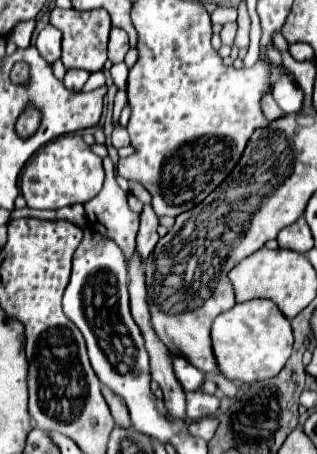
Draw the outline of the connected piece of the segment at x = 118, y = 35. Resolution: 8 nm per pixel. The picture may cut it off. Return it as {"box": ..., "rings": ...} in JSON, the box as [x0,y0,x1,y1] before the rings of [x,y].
{"box":[108,27,128,63],"rings":[[[112,27],[110,31],[110,41],[108,41],[108,59],[112,63],[124,61],[124,55],[128,51],[128,35],[124,29]]]}

